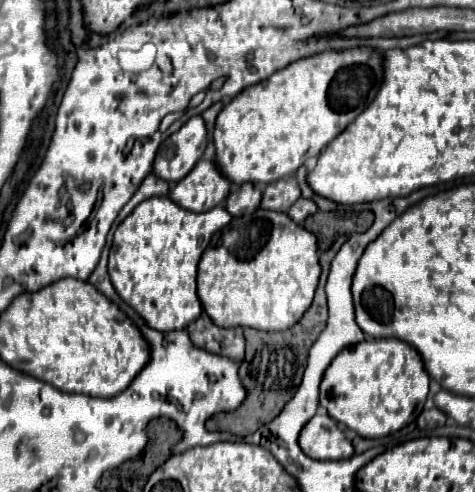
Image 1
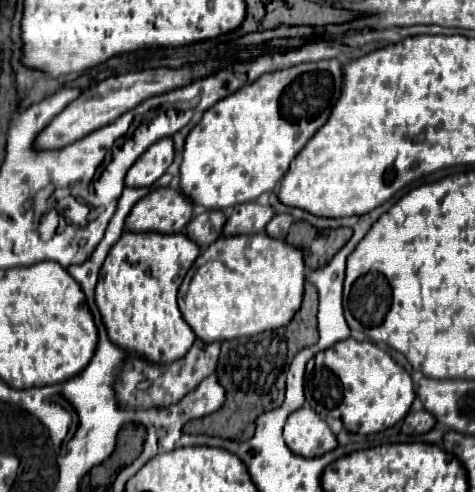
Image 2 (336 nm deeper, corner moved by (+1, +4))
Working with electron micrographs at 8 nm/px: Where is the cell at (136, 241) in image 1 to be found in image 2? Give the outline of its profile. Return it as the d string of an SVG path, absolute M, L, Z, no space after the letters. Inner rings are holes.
M123 232L119 242L109 250L105 264L99 274L99 282L95 288L95 302L107 326L109 338L127 352L137 352L151 362L167 362L181 358L193 344L195 332L185 322L179 306L177 306L177 290L199 256L197 242L191 242L185 232L179 234L159 234L159 232Z

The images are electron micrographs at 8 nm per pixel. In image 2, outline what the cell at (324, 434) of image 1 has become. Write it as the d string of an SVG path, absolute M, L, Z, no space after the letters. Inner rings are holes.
M299 408L293 412L285 422L283 436L287 446L305 458L323 456L337 448L335 434L311 408Z

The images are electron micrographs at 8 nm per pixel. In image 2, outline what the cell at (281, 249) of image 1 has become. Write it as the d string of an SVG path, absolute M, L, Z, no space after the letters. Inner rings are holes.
M267 232L259 234L239 234L219 238L211 246L207 246L191 270L187 272L181 288L179 288L179 308L183 318L193 328L193 332L205 340L231 340L237 336L253 336L265 330L275 330L287 326L295 312L301 308L303 300L303 284L305 284L305 264L299 248L287 244L285 240L275 240L267 236Z

